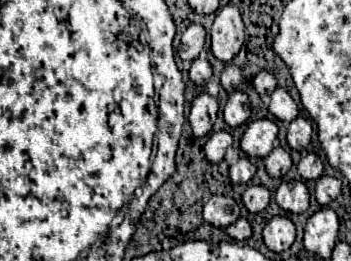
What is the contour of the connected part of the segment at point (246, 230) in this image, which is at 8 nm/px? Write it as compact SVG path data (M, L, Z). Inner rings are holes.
M238 219L236 223L232 223L230 227L224 229L228 237L232 237L234 241L246 241L252 235L252 227L246 219Z

